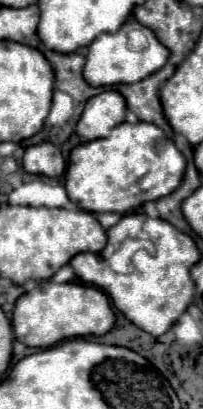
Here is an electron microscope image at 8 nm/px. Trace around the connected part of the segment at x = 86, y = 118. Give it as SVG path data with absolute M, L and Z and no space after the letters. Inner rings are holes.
M106 90L98 96L92 96L86 102L76 132L86 140L104 138L116 124L124 122L124 114L126 114L124 96L118 90Z

